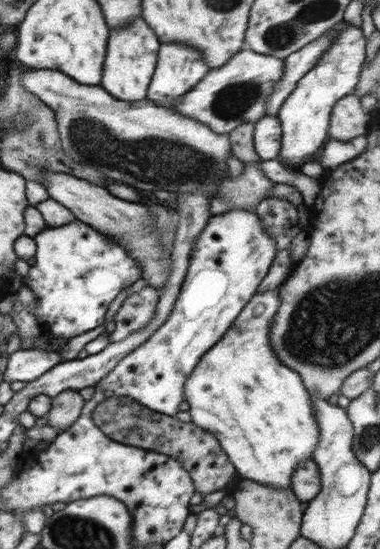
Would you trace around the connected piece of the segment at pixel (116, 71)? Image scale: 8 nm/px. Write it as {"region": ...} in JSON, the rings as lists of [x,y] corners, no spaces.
{"region":[[[136,17],[126,27],[112,27],[114,37],[110,37],[110,57],[106,57],[106,77],[101,86],[120,101],[142,101],[157,65],[161,43],[154,30],[142,17]]]}

